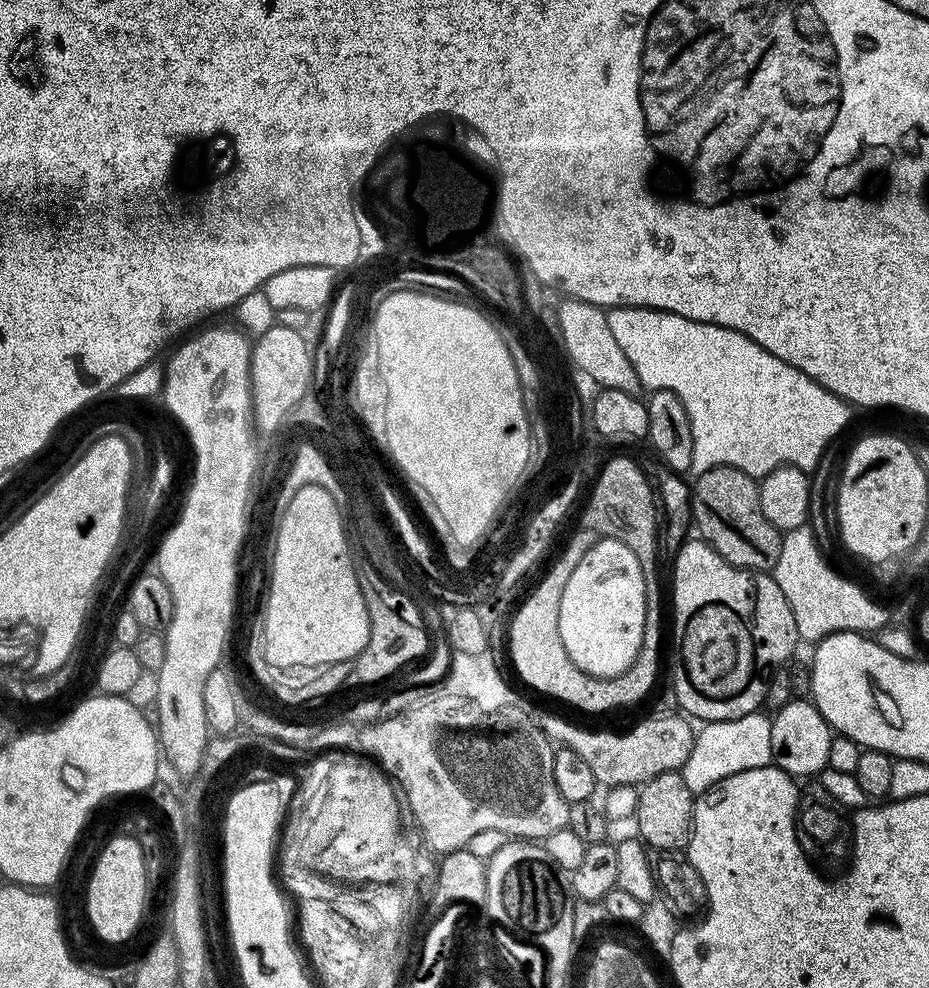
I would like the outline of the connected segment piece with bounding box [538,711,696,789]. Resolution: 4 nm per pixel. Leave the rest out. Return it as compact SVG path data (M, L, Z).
M676 712L648 716L638 721L629 732L591 732L560 716L539 717L538 723L549 740L574 750L578 758L586 761L597 785L605 789L630 788L645 784L650 778L658 778L658 774L681 771L686 758L690 758L690 750L696 741L693 721L687 715Z

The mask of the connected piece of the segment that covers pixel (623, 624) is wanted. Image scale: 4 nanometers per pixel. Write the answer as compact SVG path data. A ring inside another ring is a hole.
M607 538L589 543L578 566L574 566L574 574L570 574L566 582L566 590L562 590L562 598L558 606L558 634L574 666L581 668L587 676L607 678L622 675L635 662L638 650L642 646L644 623L649 607L642 566L638 558L634 558L630 546L626 546L626 542Z

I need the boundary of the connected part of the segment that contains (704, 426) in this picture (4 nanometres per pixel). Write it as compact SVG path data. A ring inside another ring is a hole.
M613 308L608 312L608 321L610 322L610 330L614 333L614 339L618 341L618 346L622 346L622 354L626 354L626 358L630 358L630 366L634 366L634 370L638 370L641 385L648 390L672 391L681 400L682 406L685 407L693 434L693 462L691 467L693 473L699 474L711 468L737 468L748 476L762 478L776 468L781 468L784 464L791 464L793 468L800 468L804 472L811 473L812 467L819 462L824 447L847 426L848 419L852 416L853 409L839 396L835 396L830 390L818 386L818 382L814 382L794 366L782 362L782 358L774 358L774 354L762 350L762 346L758 346L750 338L743 336L741 332L735 332L717 324L694 322L690 318L682 318L678 314L658 312L655 308Z

